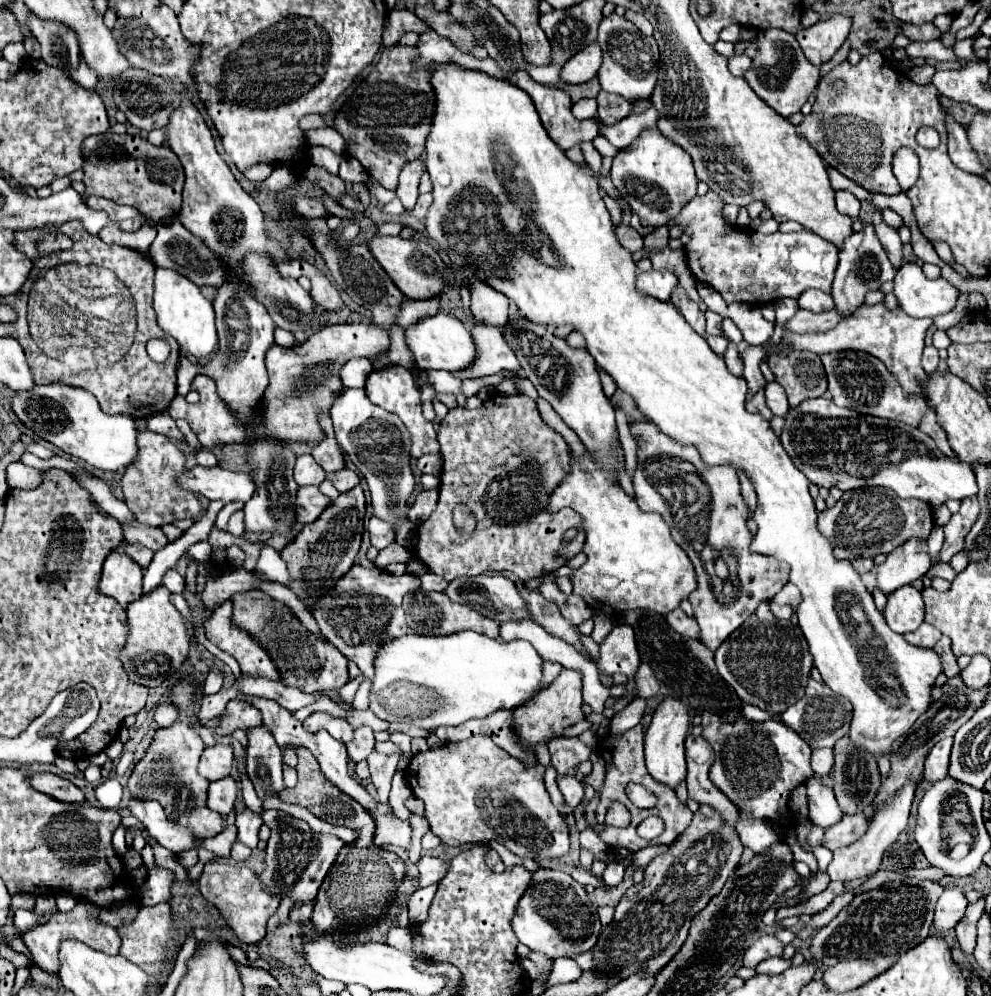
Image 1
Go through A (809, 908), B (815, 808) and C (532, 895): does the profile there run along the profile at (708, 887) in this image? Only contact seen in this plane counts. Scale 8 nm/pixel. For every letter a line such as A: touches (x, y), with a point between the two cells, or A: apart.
A: apart
B: apart
C: touches (597, 937)

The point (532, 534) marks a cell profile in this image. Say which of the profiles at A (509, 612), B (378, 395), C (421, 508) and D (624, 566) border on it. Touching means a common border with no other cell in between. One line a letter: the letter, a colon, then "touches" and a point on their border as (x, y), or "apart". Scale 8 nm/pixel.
A: touches (464, 575)
B: touches (436, 437)
C: touches (434, 508)
D: touches (568, 506)

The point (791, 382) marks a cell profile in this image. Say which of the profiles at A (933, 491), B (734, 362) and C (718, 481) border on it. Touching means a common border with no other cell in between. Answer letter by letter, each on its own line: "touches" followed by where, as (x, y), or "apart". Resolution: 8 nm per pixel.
A: touches (805, 401)
B: apart
C: apart

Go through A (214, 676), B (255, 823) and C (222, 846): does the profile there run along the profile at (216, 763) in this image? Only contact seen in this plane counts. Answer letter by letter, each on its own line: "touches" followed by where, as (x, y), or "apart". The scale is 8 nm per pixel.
A: apart
B: apart
C: apart

